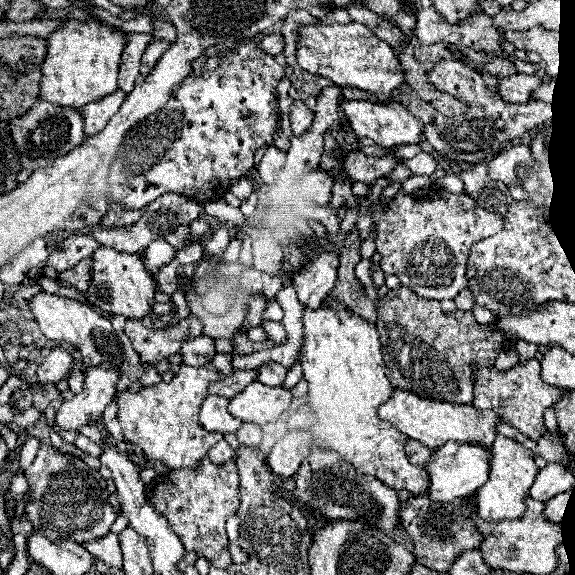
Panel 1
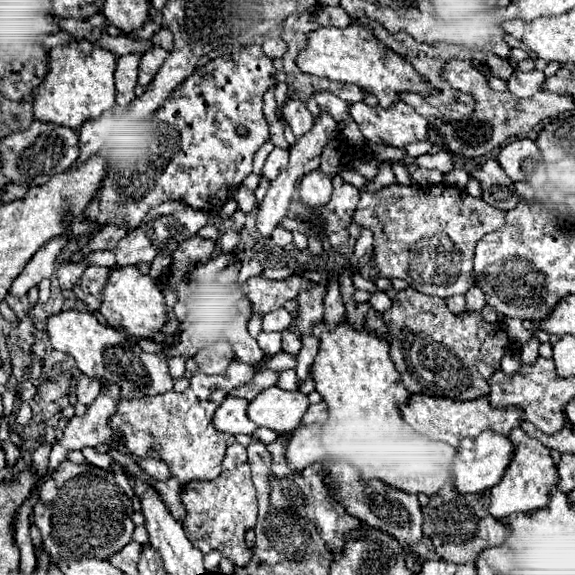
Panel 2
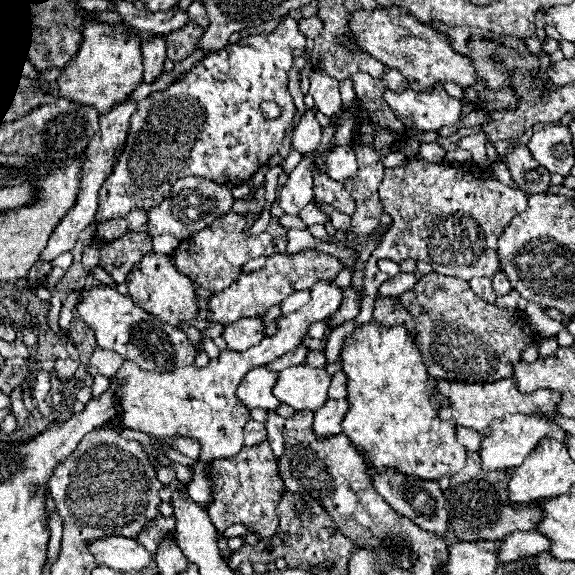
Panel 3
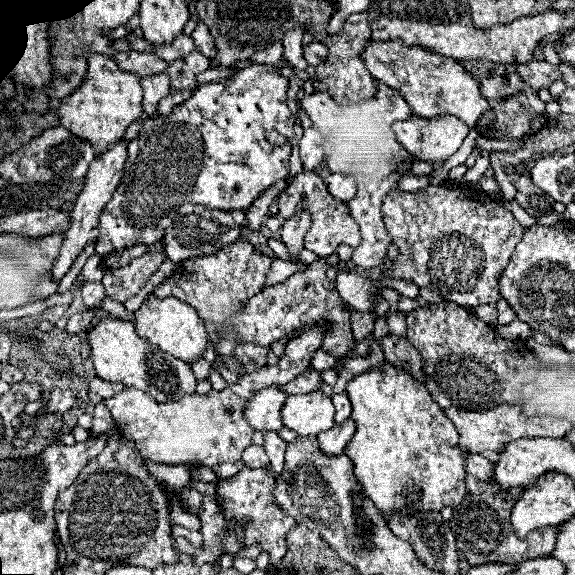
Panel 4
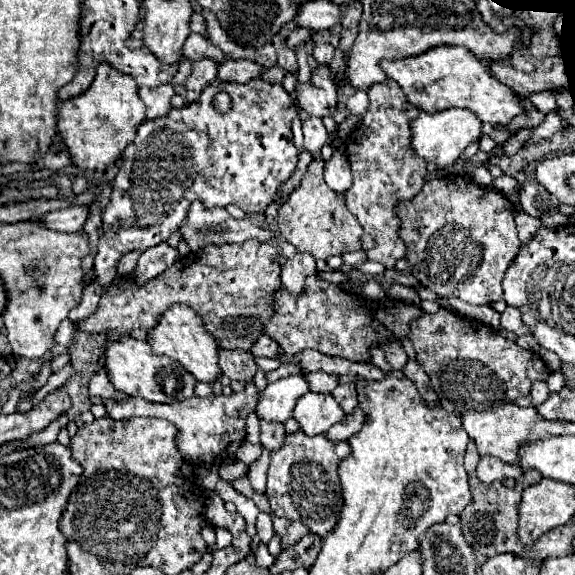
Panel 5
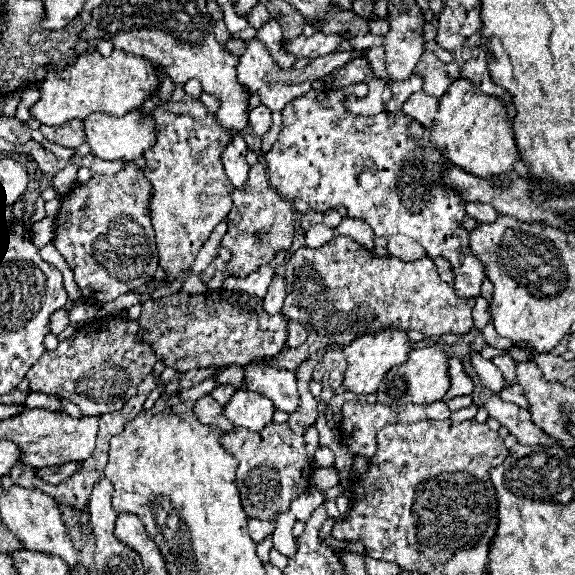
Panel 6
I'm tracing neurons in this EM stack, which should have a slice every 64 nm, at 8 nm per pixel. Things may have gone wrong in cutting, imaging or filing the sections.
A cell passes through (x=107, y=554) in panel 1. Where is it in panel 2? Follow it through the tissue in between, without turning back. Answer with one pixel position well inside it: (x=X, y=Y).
(x=129, y=558)

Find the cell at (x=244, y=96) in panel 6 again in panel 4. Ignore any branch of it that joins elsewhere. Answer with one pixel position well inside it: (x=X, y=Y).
(x=424, y=11)

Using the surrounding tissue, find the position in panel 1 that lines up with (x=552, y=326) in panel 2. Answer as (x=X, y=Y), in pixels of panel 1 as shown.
(x=545, y=333)

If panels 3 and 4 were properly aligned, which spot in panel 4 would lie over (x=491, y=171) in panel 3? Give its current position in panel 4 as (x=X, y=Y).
(x=492, y=197)

